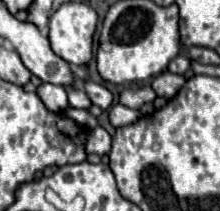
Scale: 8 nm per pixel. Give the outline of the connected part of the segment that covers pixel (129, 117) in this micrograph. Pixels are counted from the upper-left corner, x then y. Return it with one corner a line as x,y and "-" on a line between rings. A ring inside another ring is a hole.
115,104
111,110
109,110
109,120
115,128
119,126
127,126
127,124
133,124
137,118
141,116
139,110
131,110
131,108
125,108
123,104

